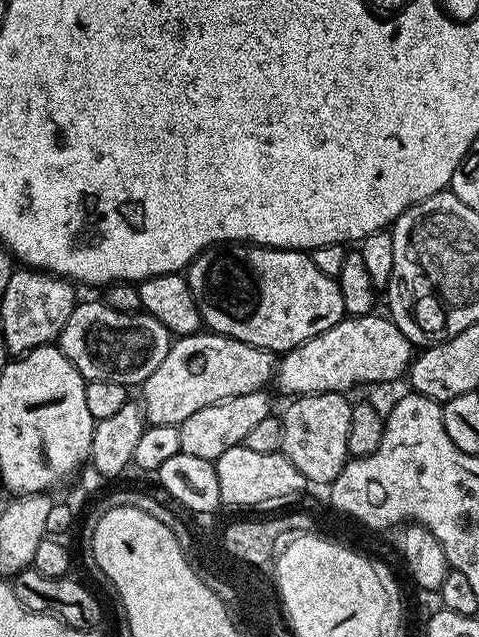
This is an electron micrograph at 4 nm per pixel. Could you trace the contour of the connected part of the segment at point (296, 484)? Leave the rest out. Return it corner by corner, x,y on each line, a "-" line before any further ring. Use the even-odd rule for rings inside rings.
240,444
224,451
220,459
214,462
216,479
220,481
222,505
262,505
265,501
278,501
281,497
290,497
308,482
281,452
263,455
260,451
248,451
246,445

